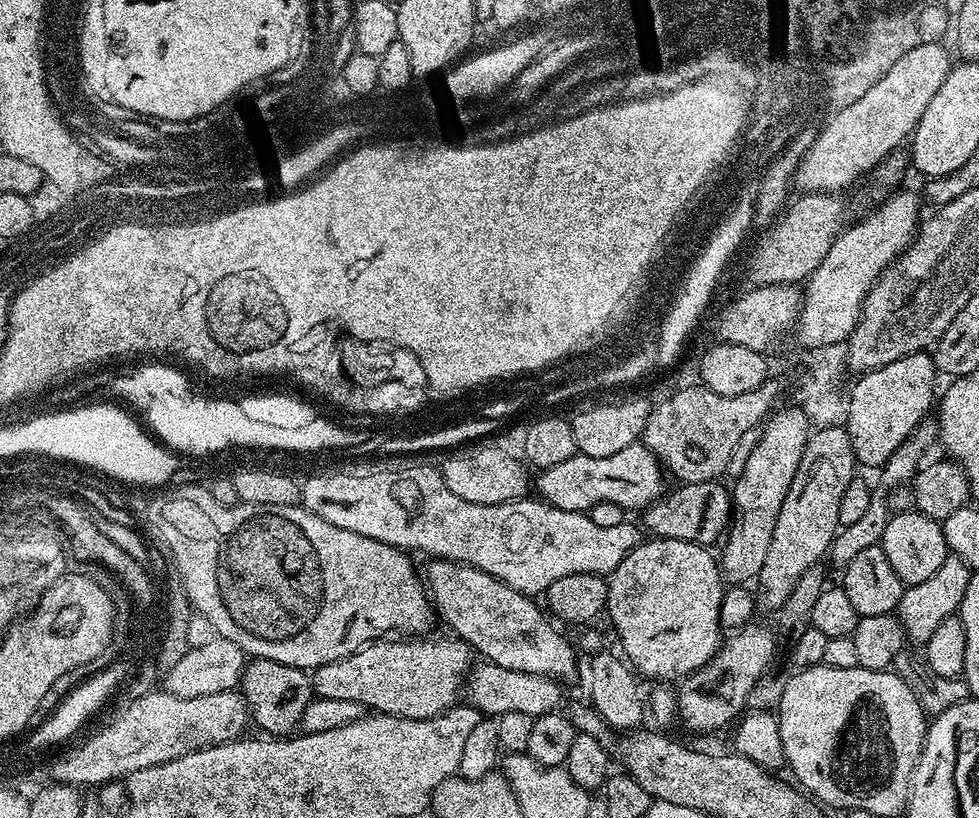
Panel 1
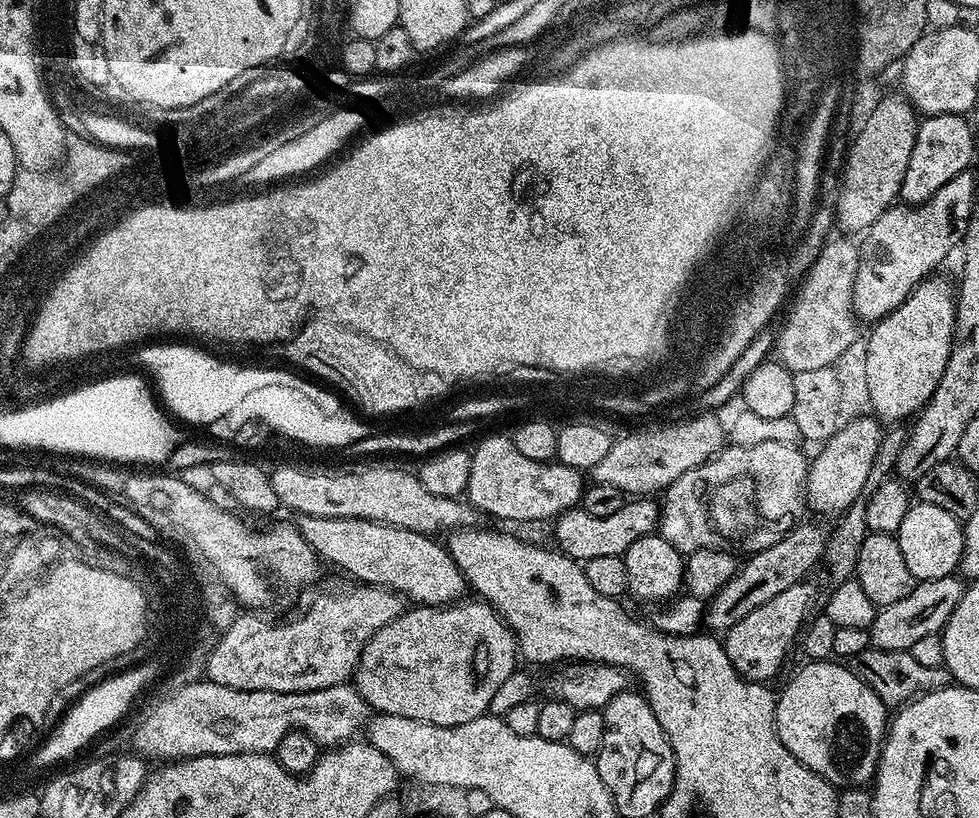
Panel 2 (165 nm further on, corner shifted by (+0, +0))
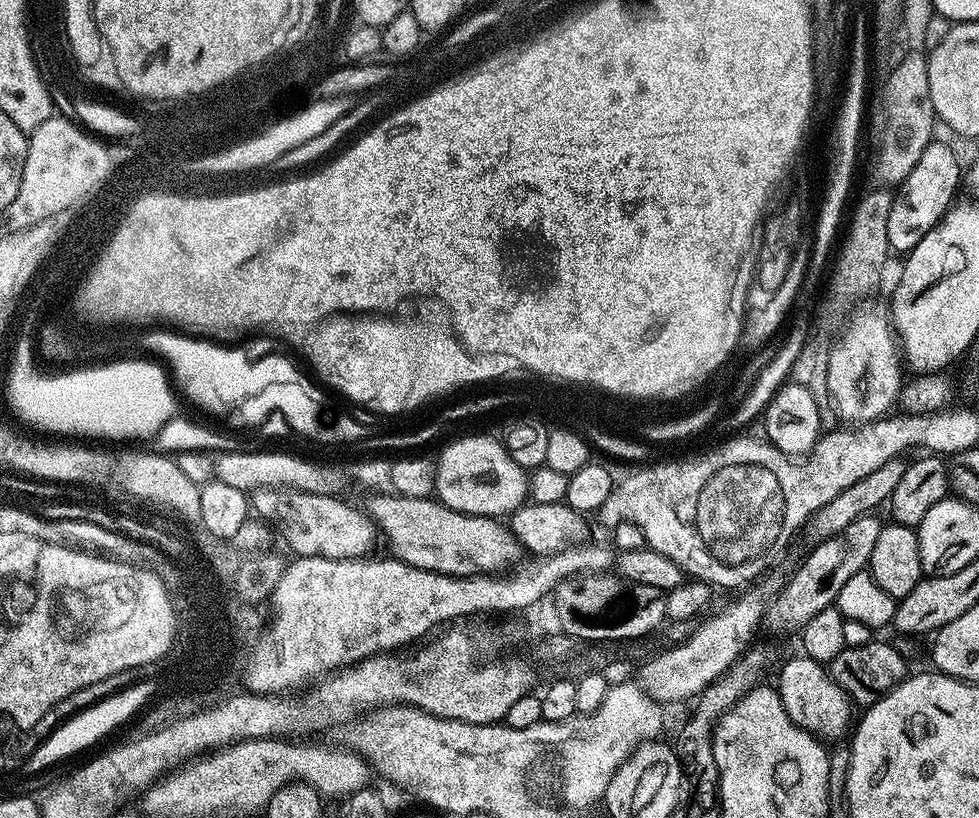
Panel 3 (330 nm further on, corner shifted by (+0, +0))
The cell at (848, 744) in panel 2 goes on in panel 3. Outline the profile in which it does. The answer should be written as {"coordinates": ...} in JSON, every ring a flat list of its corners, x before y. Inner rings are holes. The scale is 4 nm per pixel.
{"coordinates":[[803,654,797,656,797,660,790,661,780,672,778,691,782,698,782,706,786,706,786,714,790,714,796,725,811,732,821,741,840,740,844,735,847,737,854,724,853,701,832,679,825,665,816,660,809,660]]}

